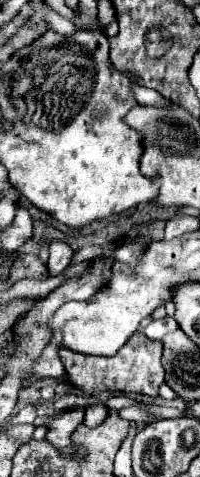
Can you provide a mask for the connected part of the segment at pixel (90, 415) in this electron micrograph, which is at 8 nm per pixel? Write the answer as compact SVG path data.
M94 402L92 406L88 406L86 408L86 416L84 416L84 424L86 426L98 426L104 418L106 418L106 414L108 414L110 410L106 408L106 404L104 402Z

